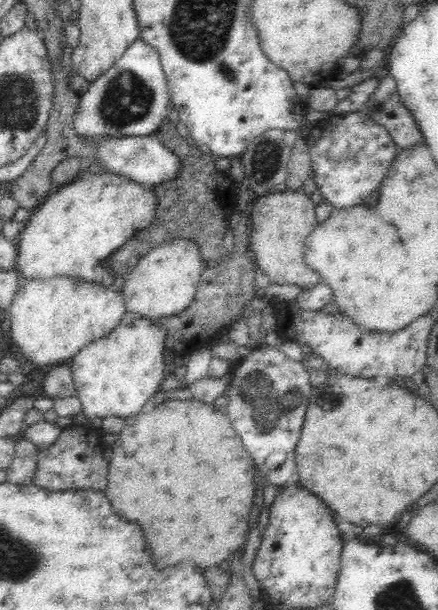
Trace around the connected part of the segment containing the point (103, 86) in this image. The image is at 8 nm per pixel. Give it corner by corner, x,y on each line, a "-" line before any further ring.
137,39
111,68
90,81
88,90
80,94
80,101
74,113
74,129
81,139
91,139
100,135
149,136
157,132
163,120
168,118
169,110
173,108
159,53
145,41

